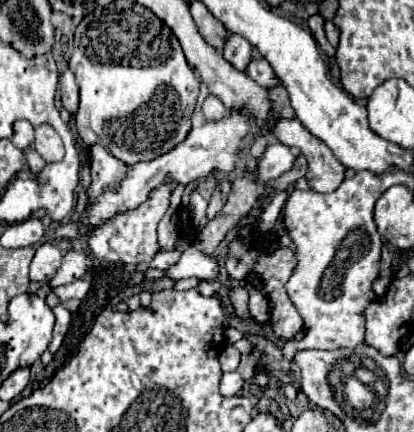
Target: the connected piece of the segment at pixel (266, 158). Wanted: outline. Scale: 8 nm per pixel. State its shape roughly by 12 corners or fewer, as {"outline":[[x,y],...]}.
{"outline":[[272,138],[258,160],[256,180],[268,182],[292,168],[296,152]]}

